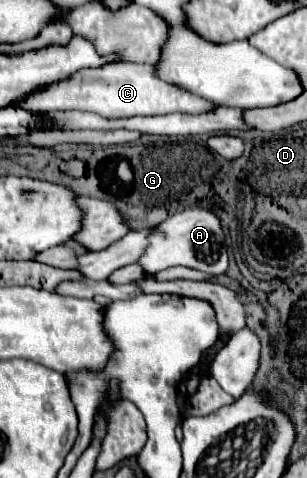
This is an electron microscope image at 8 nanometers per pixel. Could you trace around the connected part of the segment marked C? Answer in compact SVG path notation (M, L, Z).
M112 63L104 65L104 69L84 69L84 73L76 73L68 81L60 85L52 85L52 89L44 89L38 97L32 97L26 109L48 113L48 111L90 111L106 119L128 119L136 115L168 115L168 113L210 113L218 105L188 93L186 89L166 83L156 77L156 67L146 63Z

